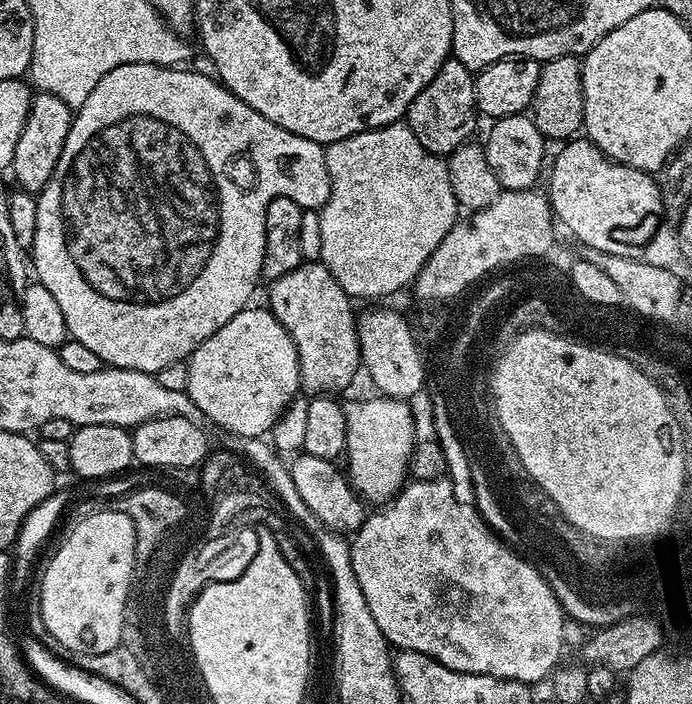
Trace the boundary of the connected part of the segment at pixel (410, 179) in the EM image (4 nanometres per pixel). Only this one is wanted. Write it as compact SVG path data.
M397 122L374 130L366 130L362 134L354 134L350 138L342 138L338 142L327 145L322 152L322 168L326 173L327 183L328 180L332 183L332 189L329 192L327 189L326 199L319 209L320 221L322 222L322 254L320 260L328 267L330 274L334 274L338 286L342 286L342 290L348 296L353 298L361 296L364 300L372 300L368 302L379 301L376 300L379 296L388 296L391 292L406 287L407 284L409 287L422 270L422 266L430 258L430 254L434 254L434 250L440 245L442 238L446 238L446 234L456 225L458 219L458 205L454 198L454 186L450 186L447 163L441 157L426 151L422 142L418 142L414 130L408 128L407 123Z

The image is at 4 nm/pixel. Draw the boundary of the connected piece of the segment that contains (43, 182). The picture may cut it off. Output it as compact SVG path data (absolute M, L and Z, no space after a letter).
M45 92L33 95L30 114L26 118L26 126L22 126L10 169L23 191L39 194L50 182L54 166L58 166L58 158L62 158L62 146L66 146L66 134L70 134L73 115L74 109L66 106L62 98L54 98L54 94Z

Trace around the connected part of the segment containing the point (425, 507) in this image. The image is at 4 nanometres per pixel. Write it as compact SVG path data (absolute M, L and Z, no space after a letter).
M451 479L412 480L400 488L398 494L392 496L383 506L377 507L376 513L365 515L364 525L351 537L352 565L354 578L358 578L358 586L362 586L362 594L366 594L366 606L370 606L370 614L374 614L374 622L378 622L378 630L382 630L385 640L393 649L405 652L421 652L442 666L450 666L450 670L458 670L466 674L486 674L503 680L517 680L529 686L536 686L539 680L547 681L553 668L561 663L563 652L566 652L562 638L562 626L566 615L551 586L535 565L531 564L517 551L509 547L489 527L487 521L471 503L463 504L456 497L456 488Z

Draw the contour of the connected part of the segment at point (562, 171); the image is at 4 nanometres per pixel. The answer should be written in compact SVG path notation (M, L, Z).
M573 138L561 148L564 149L553 164L551 161L547 173L546 195L552 204L553 217L561 225L564 223L584 248L639 257L643 253L640 251L656 236L651 229L657 228L665 215L661 185L649 173L605 156L604 151L587 138Z

